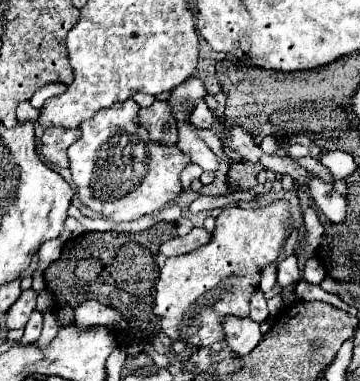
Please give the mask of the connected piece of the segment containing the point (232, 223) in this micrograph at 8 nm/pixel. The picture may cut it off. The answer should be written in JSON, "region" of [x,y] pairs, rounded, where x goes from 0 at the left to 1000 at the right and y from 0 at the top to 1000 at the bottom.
{"region":[[[769,522],[714,549],[664,538],[619,543],[597,575],[581,643],[519,669],[469,675],[447,706],[425,816],[447,837],[453,874],[469,890],[508,890],[542,911],[614,895],[619,832],[692,827],[692,785],[719,759],[725,711],[769,685],[808,606],[814,580],[797,522]]]}

